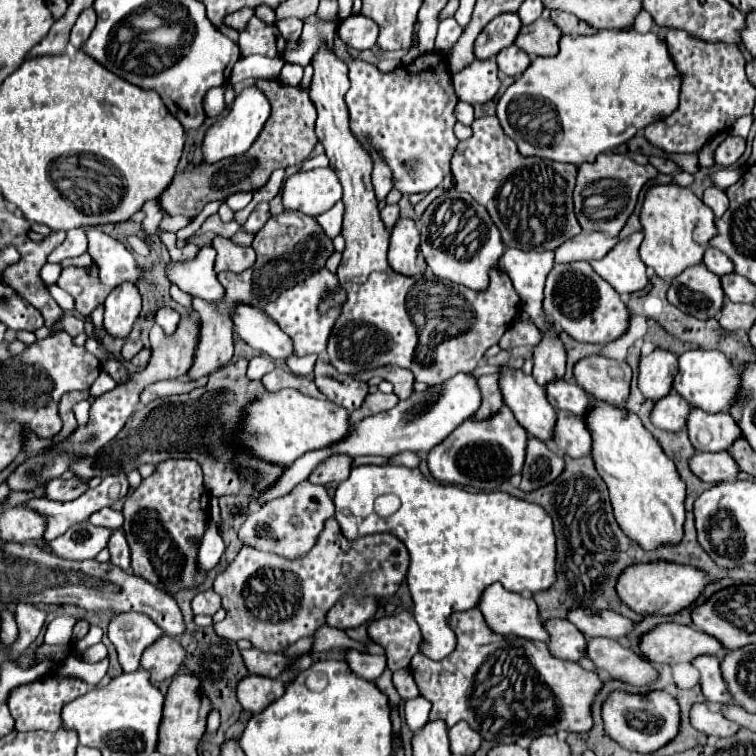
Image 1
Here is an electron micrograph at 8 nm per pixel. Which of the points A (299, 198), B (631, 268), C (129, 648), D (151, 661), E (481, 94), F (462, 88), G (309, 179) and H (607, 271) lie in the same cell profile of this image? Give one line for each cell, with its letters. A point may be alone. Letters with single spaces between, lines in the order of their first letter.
A G
B H
C
D
E F

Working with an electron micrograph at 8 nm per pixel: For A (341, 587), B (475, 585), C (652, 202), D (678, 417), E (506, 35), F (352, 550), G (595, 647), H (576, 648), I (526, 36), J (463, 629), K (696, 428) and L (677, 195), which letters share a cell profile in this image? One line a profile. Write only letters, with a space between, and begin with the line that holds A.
A F
B
C L
D
E
G
H
I
J
K

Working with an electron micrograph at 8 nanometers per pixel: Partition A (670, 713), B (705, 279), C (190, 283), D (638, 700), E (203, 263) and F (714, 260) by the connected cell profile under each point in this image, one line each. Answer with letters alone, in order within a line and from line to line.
A D
B
C E
F

